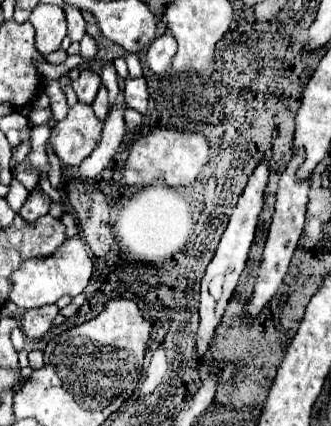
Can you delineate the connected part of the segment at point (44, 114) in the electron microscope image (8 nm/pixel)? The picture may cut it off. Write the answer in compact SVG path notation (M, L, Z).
M33 107L31 113L29 113L29 121L31 121L33 125L43 125L43 123L47 123L49 119L51 119L51 109L49 109L49 107L47 107L47 109Z

